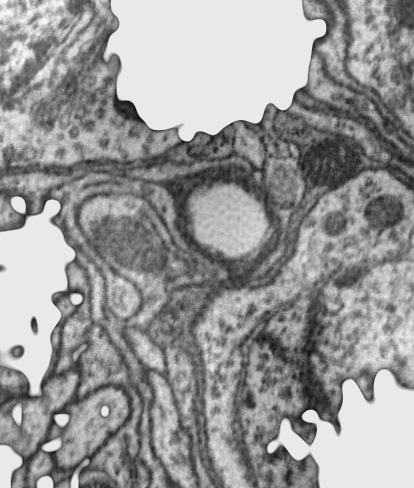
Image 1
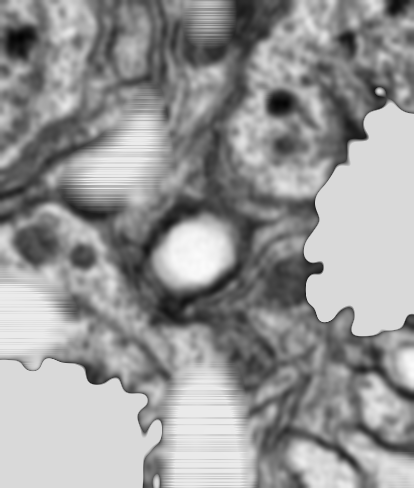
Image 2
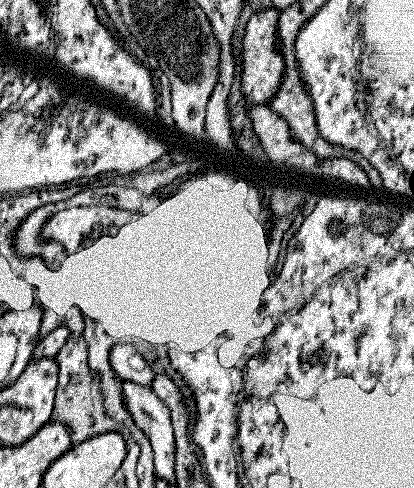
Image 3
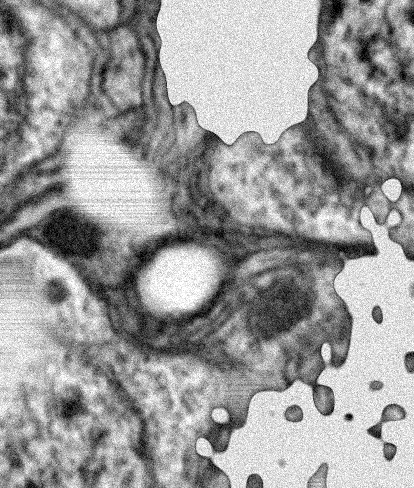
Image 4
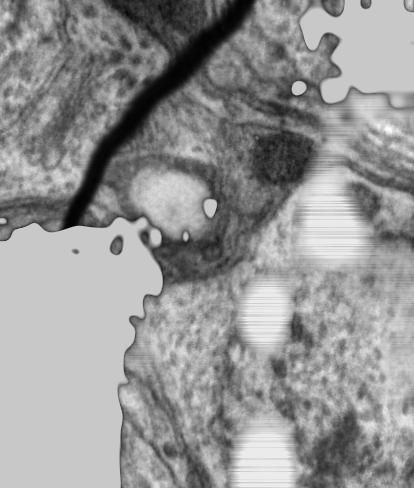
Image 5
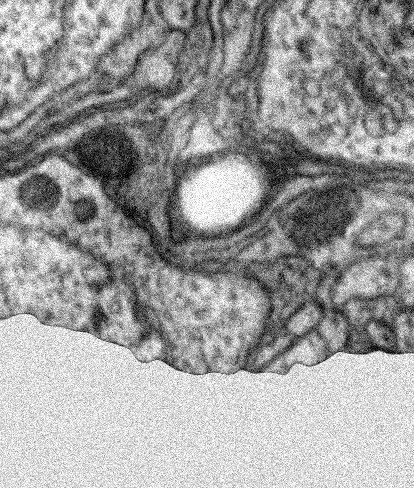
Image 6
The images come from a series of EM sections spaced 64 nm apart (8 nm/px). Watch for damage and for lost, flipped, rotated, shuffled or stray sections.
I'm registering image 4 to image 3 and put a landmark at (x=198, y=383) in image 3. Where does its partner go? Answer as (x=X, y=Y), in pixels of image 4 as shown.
(x=185, y=434)

